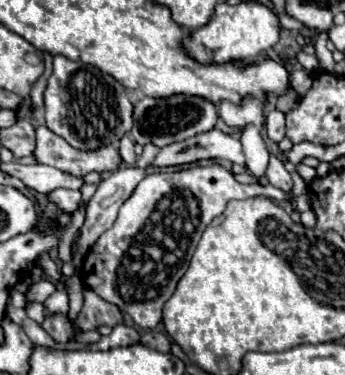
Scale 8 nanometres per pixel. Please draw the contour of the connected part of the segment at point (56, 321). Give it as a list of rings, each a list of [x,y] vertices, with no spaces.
[[[66,315],[46,317],[44,323],[42,323],[42,327],[44,327],[44,331],[46,331],[54,341],[60,341],[60,343],[72,341],[72,337],[74,337],[74,325],[68,321]]]

